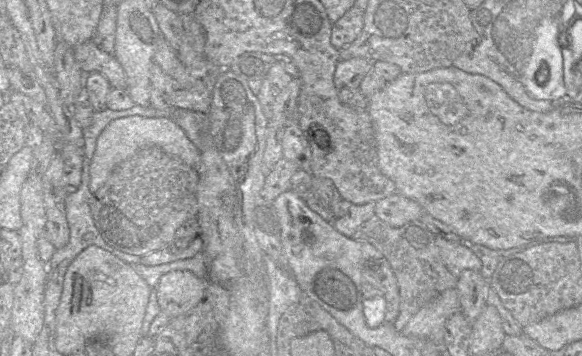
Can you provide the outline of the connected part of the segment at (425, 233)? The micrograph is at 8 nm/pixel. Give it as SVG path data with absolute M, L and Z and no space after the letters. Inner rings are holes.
M377 216L365 221L353 235L353 240L369 242L379 250L396 277L400 305L394 326L399 332L424 305L443 291L456 289L458 278L444 264L436 238L437 235L421 220L414 220L403 227L394 228Z

